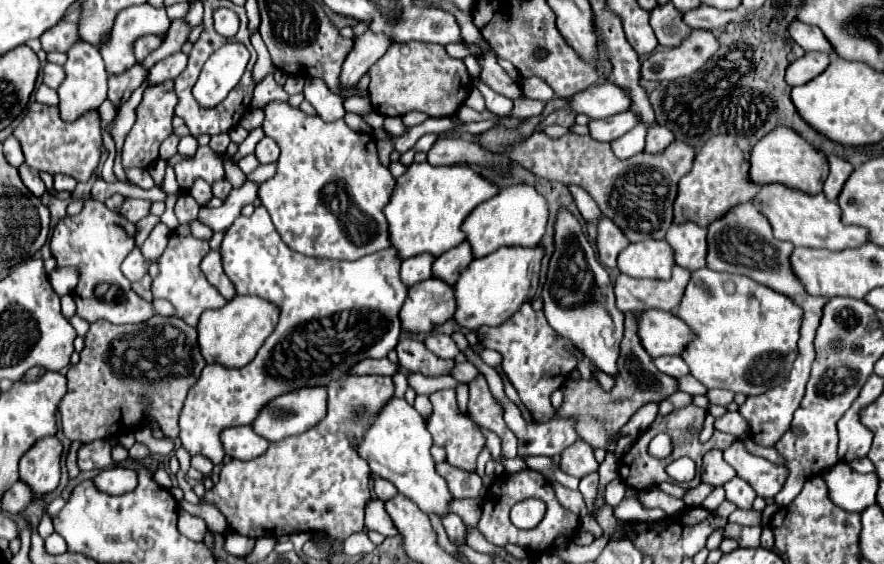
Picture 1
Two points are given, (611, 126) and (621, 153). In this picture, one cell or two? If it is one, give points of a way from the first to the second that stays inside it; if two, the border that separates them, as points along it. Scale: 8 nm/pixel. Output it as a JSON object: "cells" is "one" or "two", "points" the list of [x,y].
{"cells":"two","points":[[611,143],[612,141],[614,141],[614,139],[618,139],[618,137],[625,135],[634,127],[637,127],[640,123]]}

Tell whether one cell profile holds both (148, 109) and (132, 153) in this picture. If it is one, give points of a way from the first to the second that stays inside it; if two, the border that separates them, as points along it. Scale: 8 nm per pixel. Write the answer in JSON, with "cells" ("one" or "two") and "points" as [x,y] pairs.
{"cells":"one","points":[[138,133]]}

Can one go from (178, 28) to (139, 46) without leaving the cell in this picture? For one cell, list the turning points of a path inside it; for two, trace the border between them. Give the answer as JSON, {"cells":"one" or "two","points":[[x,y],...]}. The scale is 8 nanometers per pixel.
{"cells":"two","points":[[141,62],[164,43],[165,36]]}

